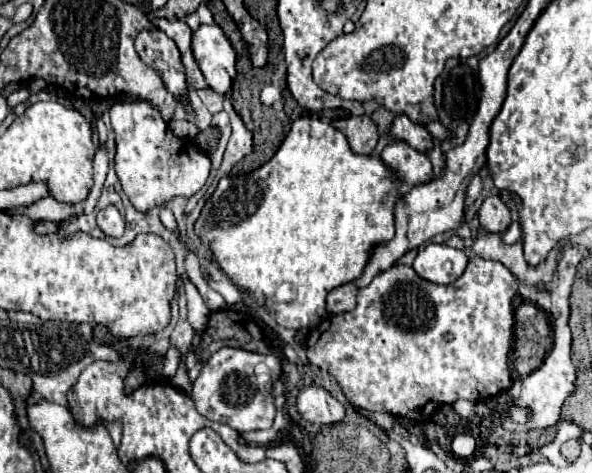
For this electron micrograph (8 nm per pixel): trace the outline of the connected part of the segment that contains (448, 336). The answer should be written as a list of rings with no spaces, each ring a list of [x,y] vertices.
[[[479,255],[471,257],[465,273],[455,283],[449,283],[449,285],[437,285],[437,283],[431,283],[431,281],[425,281],[409,265],[393,265],[391,269],[379,273],[367,287],[359,289],[357,307],[353,311],[337,313],[337,315],[327,317],[311,333],[311,337],[307,341],[307,359],[309,359],[309,363],[319,365],[321,369],[323,369],[323,363],[327,363],[327,371],[337,379],[339,387],[343,389],[347,401],[353,407],[367,409],[367,411],[387,411],[391,415],[401,415],[401,417],[423,421],[441,405],[449,405],[449,403],[455,403],[459,399],[467,399],[467,401],[475,403],[479,399],[495,397],[497,393],[503,393],[503,391],[507,391],[511,387],[511,371],[509,371],[509,349],[511,349],[511,343],[513,343],[513,309],[511,309],[511,301],[513,301],[515,293],[517,293],[517,281],[515,281],[513,273],[503,263],[489,261],[489,259],[483,259]]]

